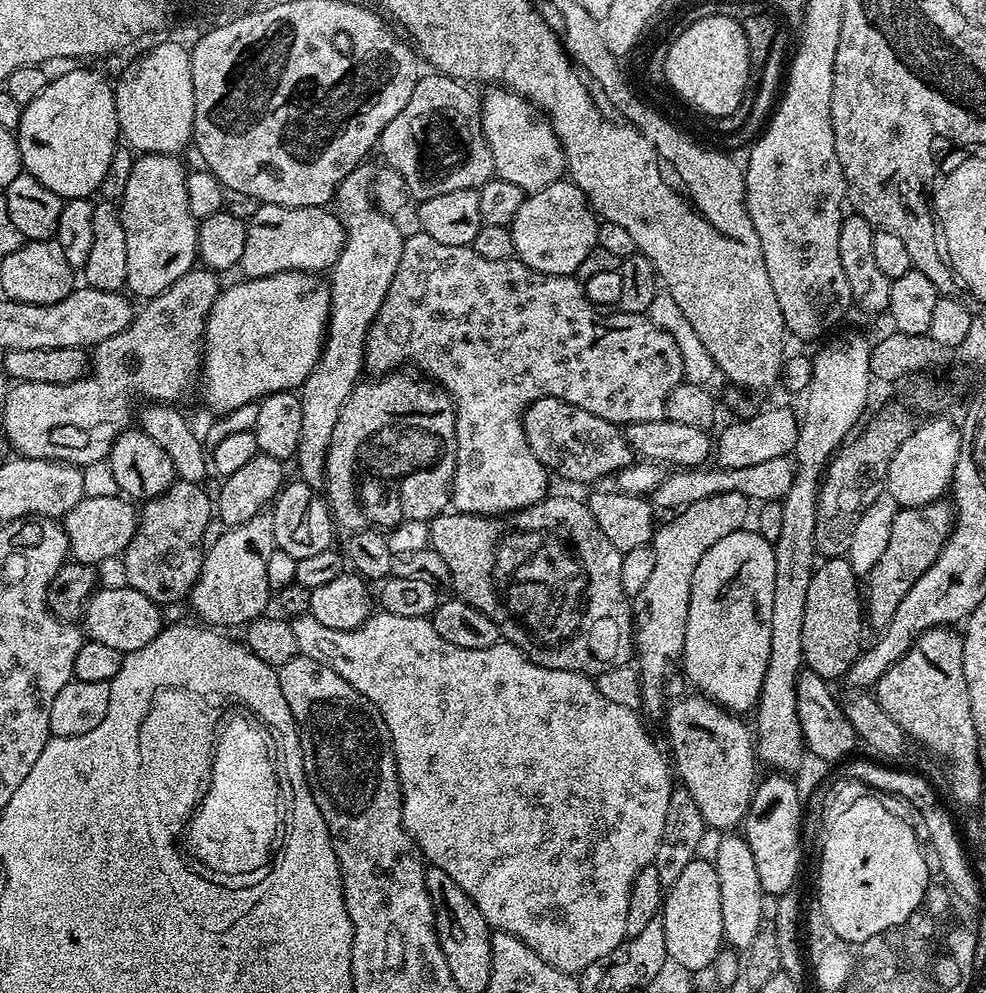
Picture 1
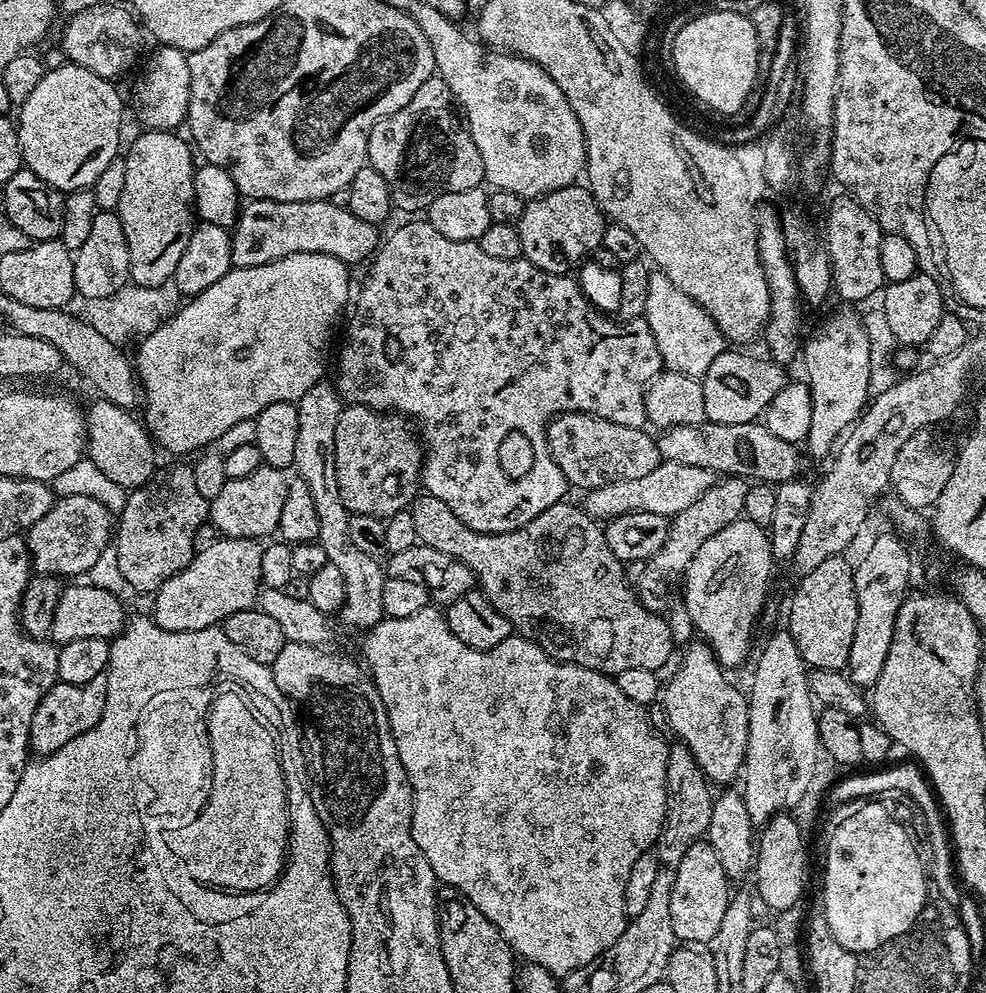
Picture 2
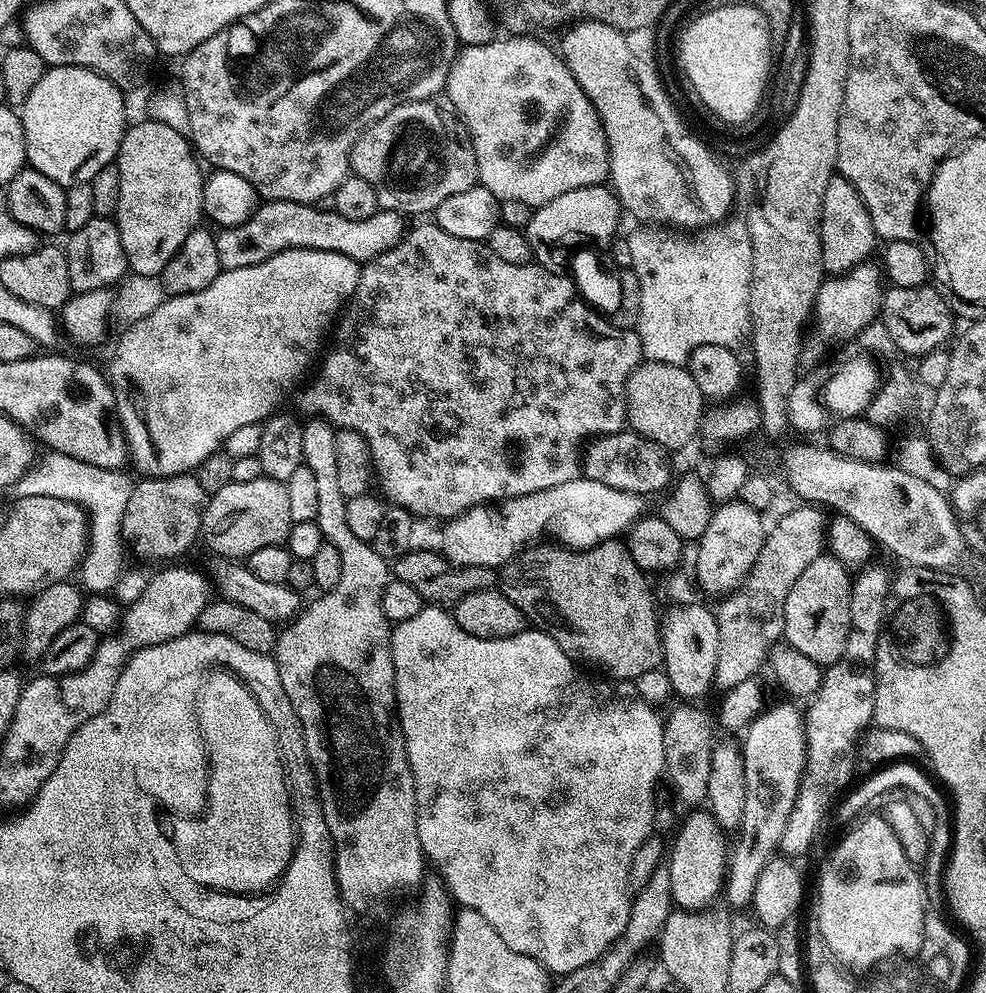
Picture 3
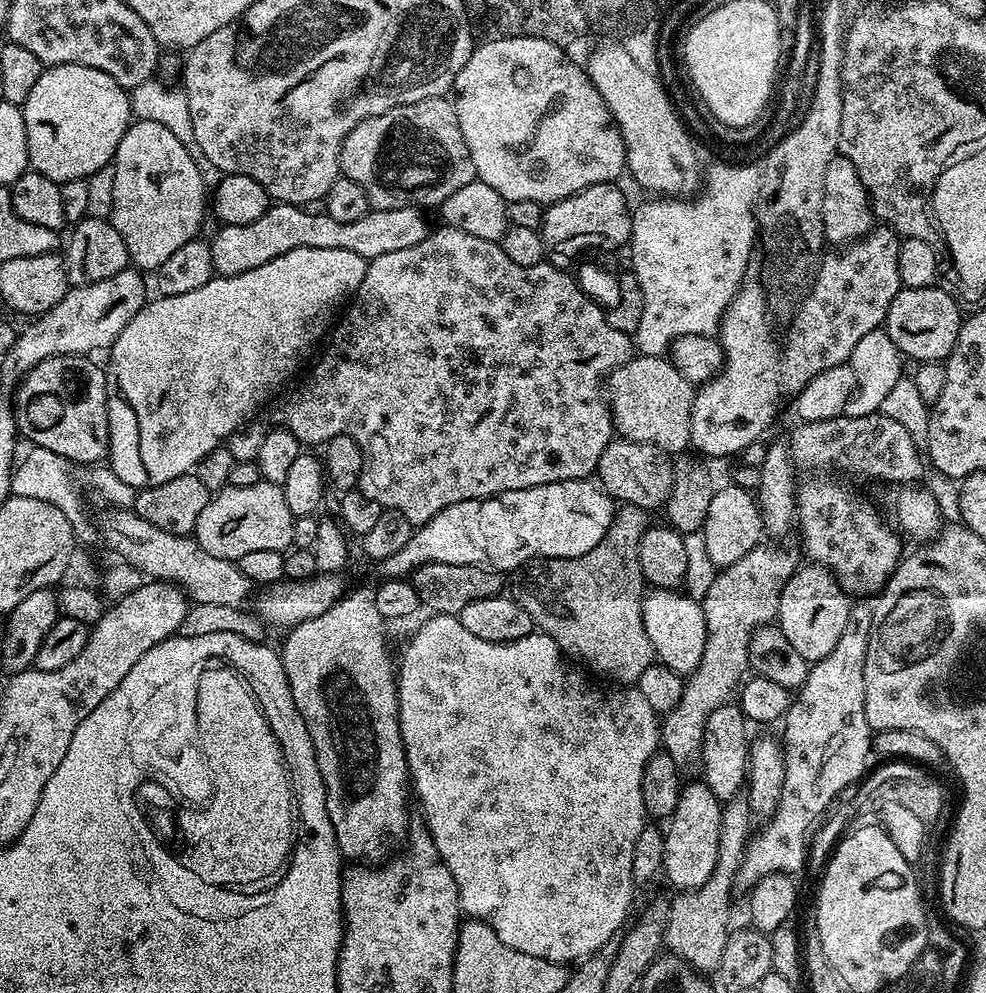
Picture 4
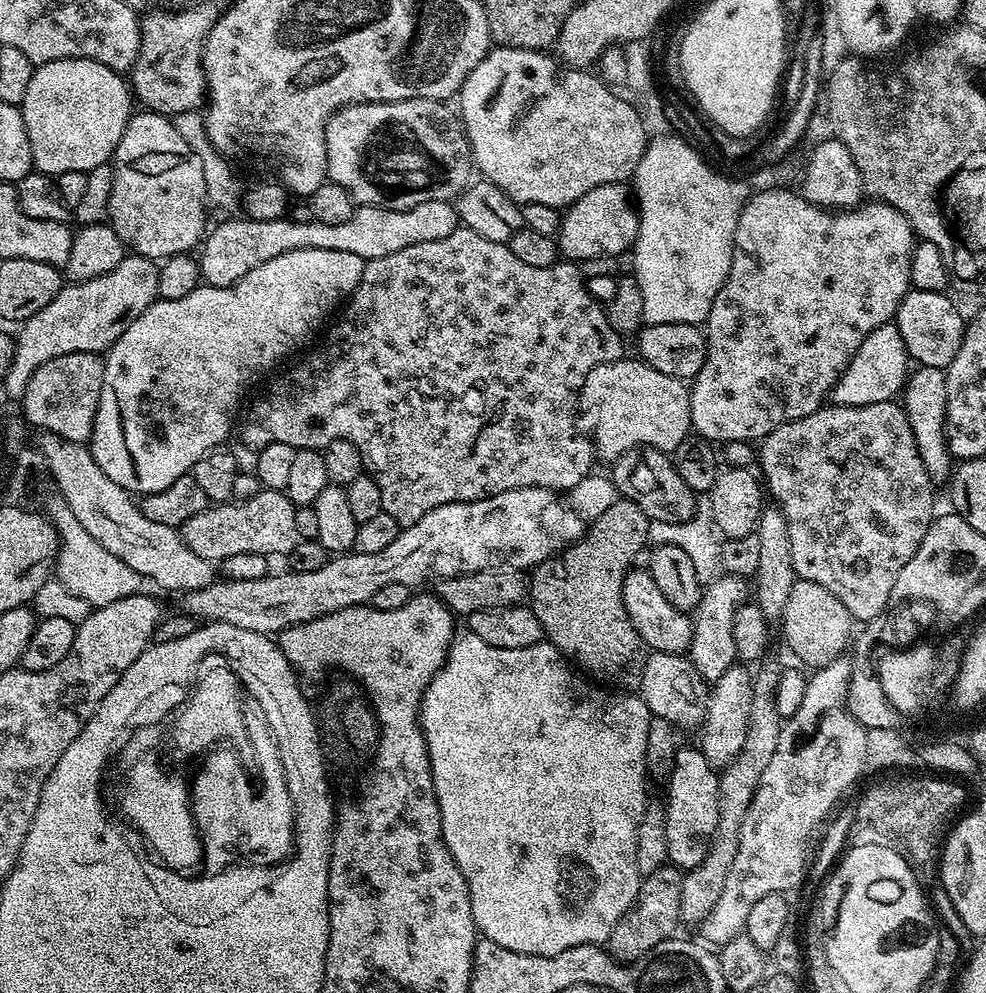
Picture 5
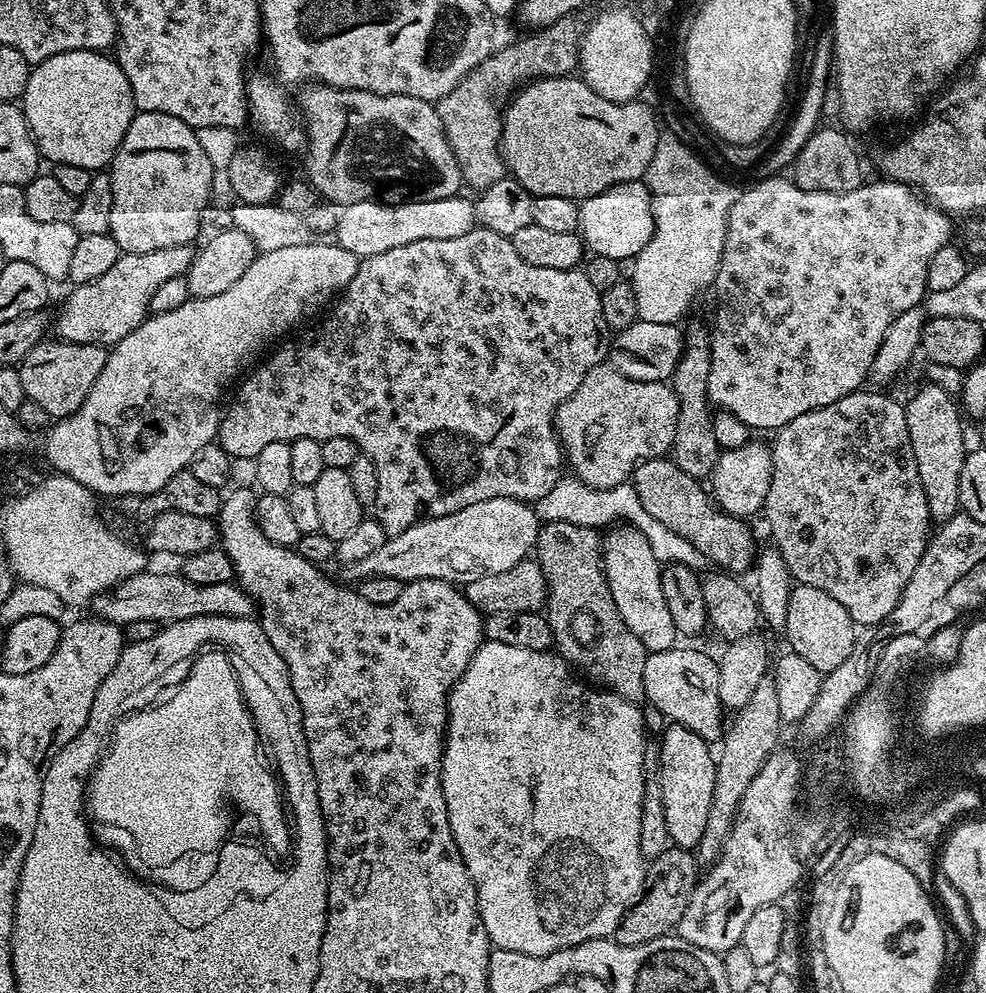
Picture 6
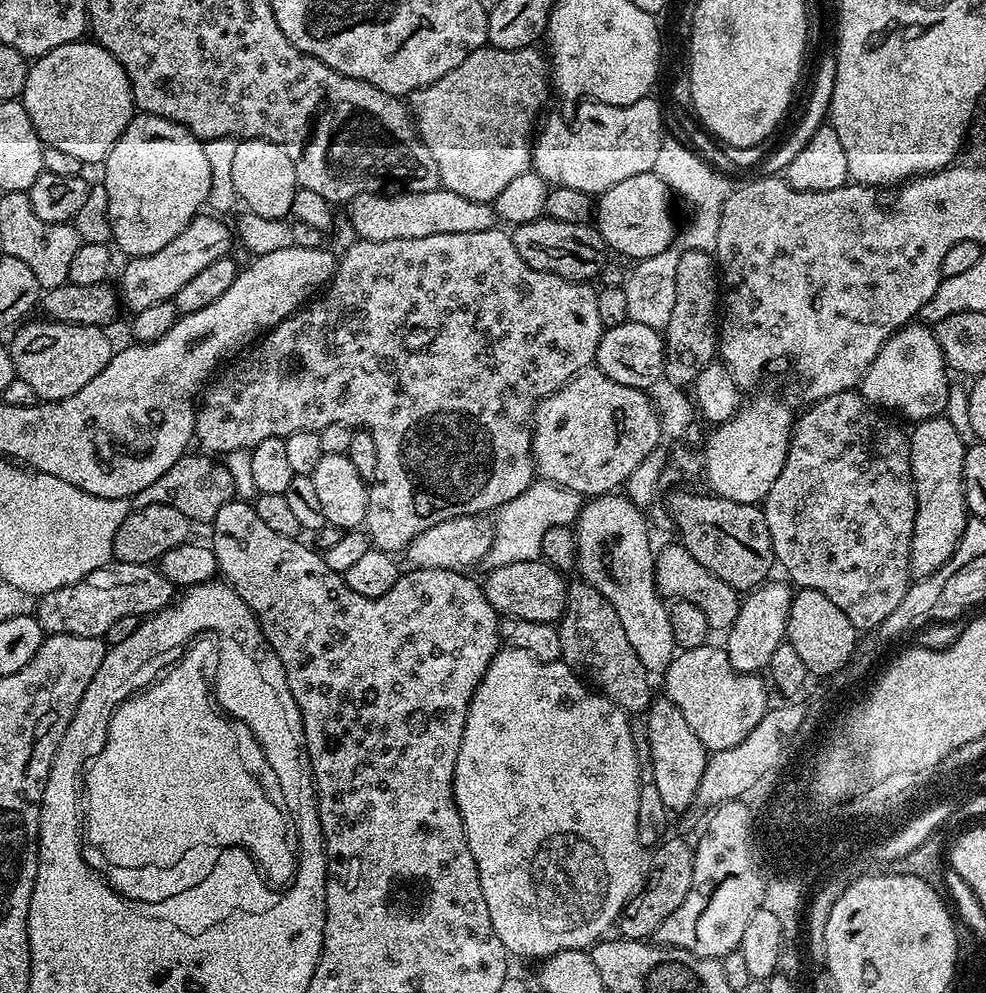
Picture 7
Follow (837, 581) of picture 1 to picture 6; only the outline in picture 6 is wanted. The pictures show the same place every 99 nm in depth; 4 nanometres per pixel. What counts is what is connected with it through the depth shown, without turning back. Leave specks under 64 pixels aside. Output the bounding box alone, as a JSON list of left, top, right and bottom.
[783,584,858,674]

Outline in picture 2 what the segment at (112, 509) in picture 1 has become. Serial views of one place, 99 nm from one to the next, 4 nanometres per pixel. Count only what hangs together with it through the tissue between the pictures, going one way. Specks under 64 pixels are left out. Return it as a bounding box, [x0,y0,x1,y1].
[26,494,114,578]

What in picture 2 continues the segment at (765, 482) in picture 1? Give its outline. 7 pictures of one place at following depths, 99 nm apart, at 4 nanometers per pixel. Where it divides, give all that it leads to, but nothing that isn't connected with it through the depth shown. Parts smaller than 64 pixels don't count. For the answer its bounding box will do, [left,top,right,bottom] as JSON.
[586,460,717,522]

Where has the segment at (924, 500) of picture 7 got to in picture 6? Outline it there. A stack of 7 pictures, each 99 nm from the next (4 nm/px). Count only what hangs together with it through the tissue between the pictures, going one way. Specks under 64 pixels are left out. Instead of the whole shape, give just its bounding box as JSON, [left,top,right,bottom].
[904,382,966,522]

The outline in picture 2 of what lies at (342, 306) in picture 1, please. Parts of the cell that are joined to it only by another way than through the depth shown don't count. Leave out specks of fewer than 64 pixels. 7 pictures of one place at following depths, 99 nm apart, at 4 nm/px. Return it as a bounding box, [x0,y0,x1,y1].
[294,382,386,630]

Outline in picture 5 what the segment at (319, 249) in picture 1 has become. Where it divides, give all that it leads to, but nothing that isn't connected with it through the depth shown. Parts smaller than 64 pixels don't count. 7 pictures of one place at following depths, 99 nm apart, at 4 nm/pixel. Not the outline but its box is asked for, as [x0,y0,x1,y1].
[198,200,458,288]

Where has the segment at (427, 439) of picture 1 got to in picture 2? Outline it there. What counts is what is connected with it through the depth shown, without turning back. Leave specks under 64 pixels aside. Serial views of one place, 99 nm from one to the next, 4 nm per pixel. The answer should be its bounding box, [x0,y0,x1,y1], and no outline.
[334,404,422,518]

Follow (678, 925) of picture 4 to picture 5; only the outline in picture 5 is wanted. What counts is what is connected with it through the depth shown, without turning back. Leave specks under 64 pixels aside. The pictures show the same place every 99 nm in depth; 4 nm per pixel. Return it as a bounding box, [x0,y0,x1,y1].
[680,671,782,925]

